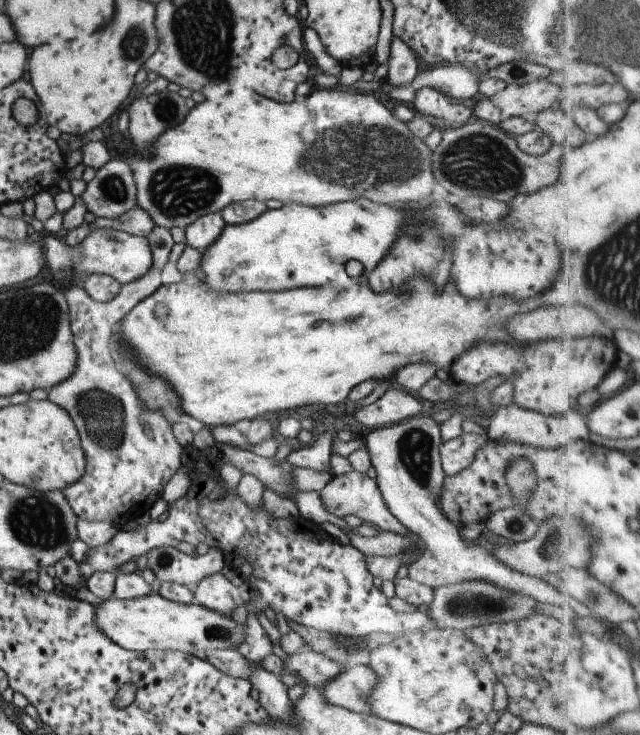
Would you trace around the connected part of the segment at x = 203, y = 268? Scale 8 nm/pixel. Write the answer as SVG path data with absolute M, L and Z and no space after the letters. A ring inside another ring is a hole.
M347 200L347 202L335 202L331 206L317 206L317 207L308 207L300 204L290 204L290 205L281 205L277 209L265 209L259 216L256 216L253 220L238 224L238 225L225 225L220 232L216 241L213 241L209 246L206 246L202 251L199 251L201 257L199 257L199 266L196 270L199 275L202 276L200 280L201 283L204 283L212 291L221 291L224 293L233 293L233 292L245 292L245 291L259 291L262 293L272 293L279 292L281 290L289 290L289 288L299 288L301 287L331 287L336 291L340 291L350 287L351 284L355 284L356 279L351 276L347 276L345 273L345 263L349 260L357 260L363 268L365 268L365 278L367 274L375 268L375 264L378 264L381 261L383 256L386 257L386 254L390 252L390 248L396 239L397 230L399 230L399 224L403 224L403 218L405 214L399 216L399 210L393 208L393 206L387 206L387 204L373 204L369 200Z

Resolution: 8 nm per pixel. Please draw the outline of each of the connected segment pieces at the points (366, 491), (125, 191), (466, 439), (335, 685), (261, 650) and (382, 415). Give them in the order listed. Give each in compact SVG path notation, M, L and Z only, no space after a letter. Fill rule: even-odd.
M353 469L346 472L346 476L344 474L341 476L332 475L318 493L323 508L333 516L338 516L341 519L345 515L356 516L359 520L365 520L370 525L376 526L377 530L385 529L396 533L407 532L407 530L399 530L401 524L389 512L374 479L368 478L367 475L355 472Z
M111 156L75 198L95 217L114 219L136 206L135 187L129 167Z
M463 433L461 436L441 442L440 465L445 476L454 476L471 464L474 454L487 440L485 434Z
M361 664L344 672L321 690L325 702L348 711L371 715L368 695L376 686L378 678L371 667Z
M246 608L246 612L249 616L246 616L244 624L244 641L236 648L236 651L248 661L260 663L274 648L265 631L257 623L255 613L249 608Z
M392 386L371 404L357 408L352 417L357 424L374 429L397 424L400 420L415 417L419 412L421 403L416 394Z

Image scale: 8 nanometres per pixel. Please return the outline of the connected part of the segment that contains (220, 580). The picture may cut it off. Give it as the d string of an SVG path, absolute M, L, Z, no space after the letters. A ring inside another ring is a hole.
M220 572L199 579L191 591L195 602L224 615L230 615L231 610L246 599L244 588L233 586Z

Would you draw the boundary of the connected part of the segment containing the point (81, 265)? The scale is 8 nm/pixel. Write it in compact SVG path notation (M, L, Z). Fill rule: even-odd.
M113 229L91 231L75 246L67 246L62 235L43 232L40 239L45 249L48 272L52 277L65 278L65 284L80 284L88 274L109 275L120 285L142 277L152 267L152 254L146 237L136 237Z

